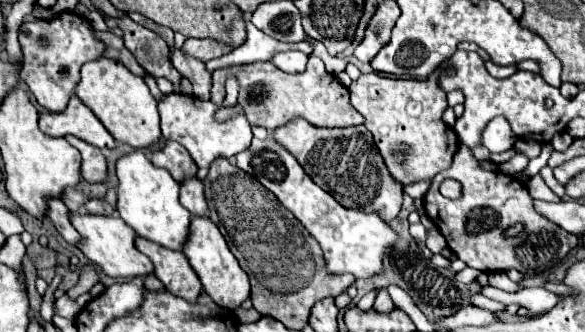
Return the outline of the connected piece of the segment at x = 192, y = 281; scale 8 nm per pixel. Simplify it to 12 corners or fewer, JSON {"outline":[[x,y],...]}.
{"outline":[[143,237],[137,249],[155,265],[165,289],[197,303],[201,281],[181,251]]}

